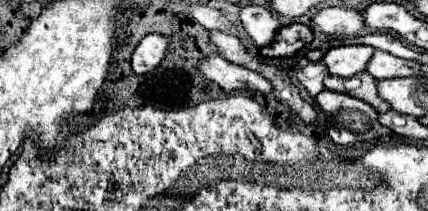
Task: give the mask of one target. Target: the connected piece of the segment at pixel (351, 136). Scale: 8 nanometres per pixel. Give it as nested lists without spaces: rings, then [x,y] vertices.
[[[321,91],[315,101],[327,115],[329,137],[339,145],[355,145],[391,133],[391,129],[387,131],[387,127],[379,123],[379,111],[357,97]]]

